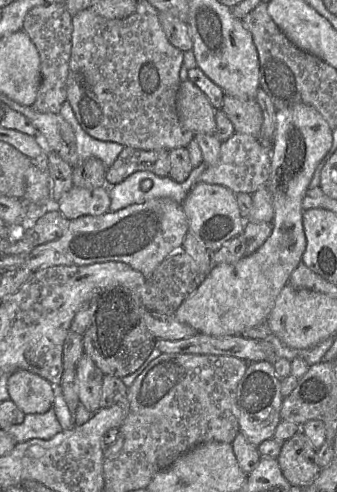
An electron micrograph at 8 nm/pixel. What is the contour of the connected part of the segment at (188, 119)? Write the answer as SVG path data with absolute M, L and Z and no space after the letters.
M190 80L180 83L176 97L177 115L181 125L194 134L213 134L215 111L207 96Z

